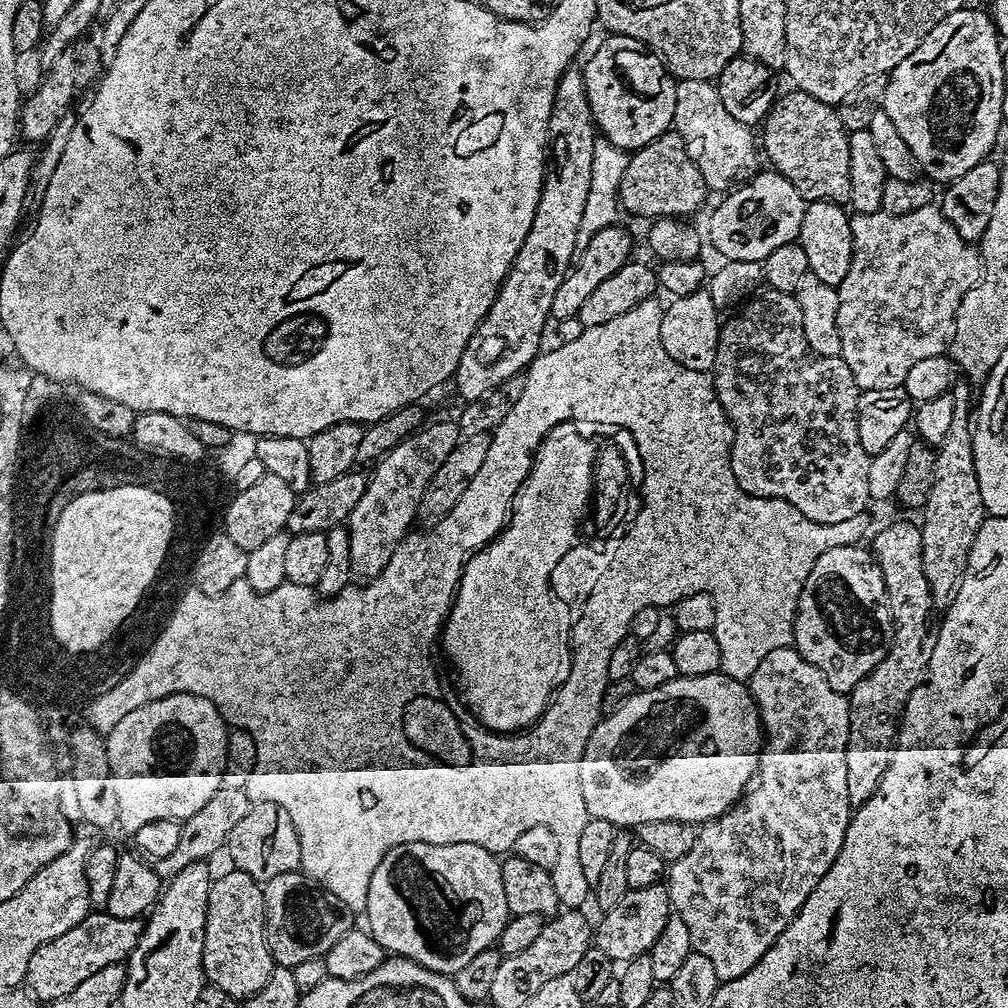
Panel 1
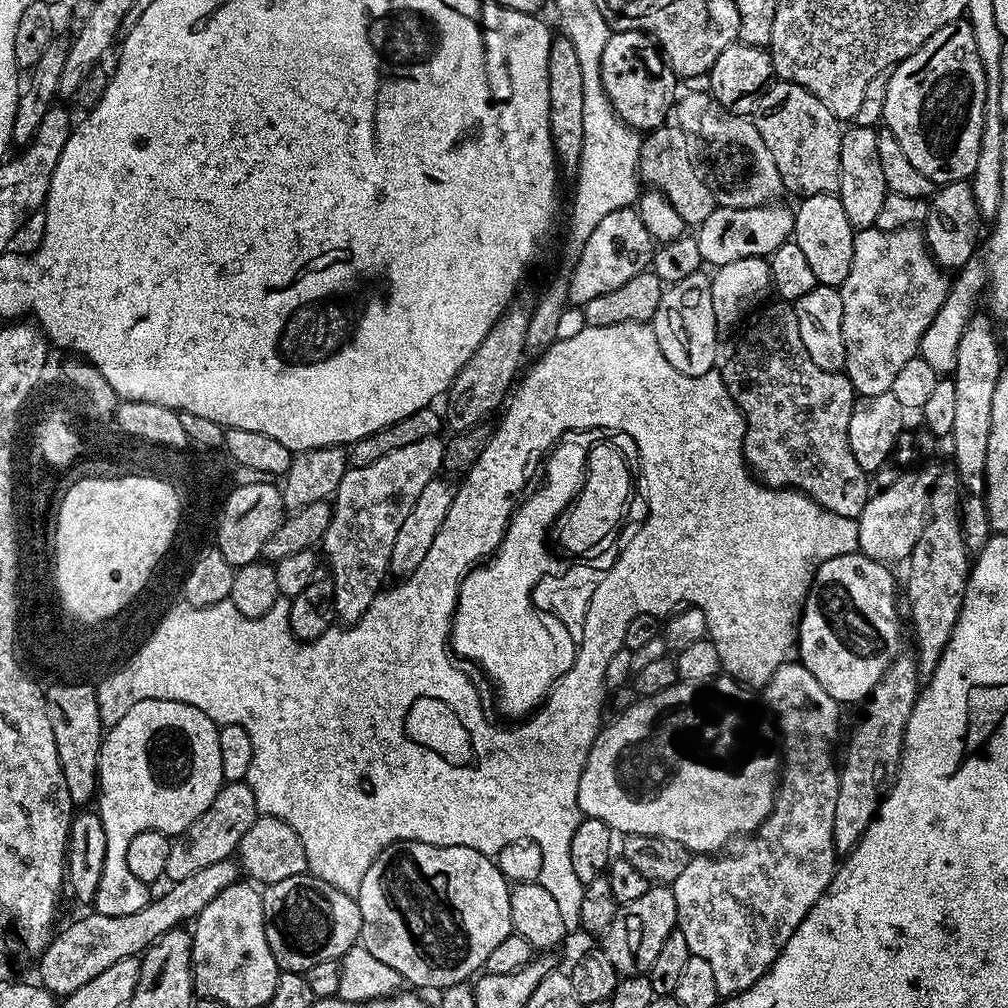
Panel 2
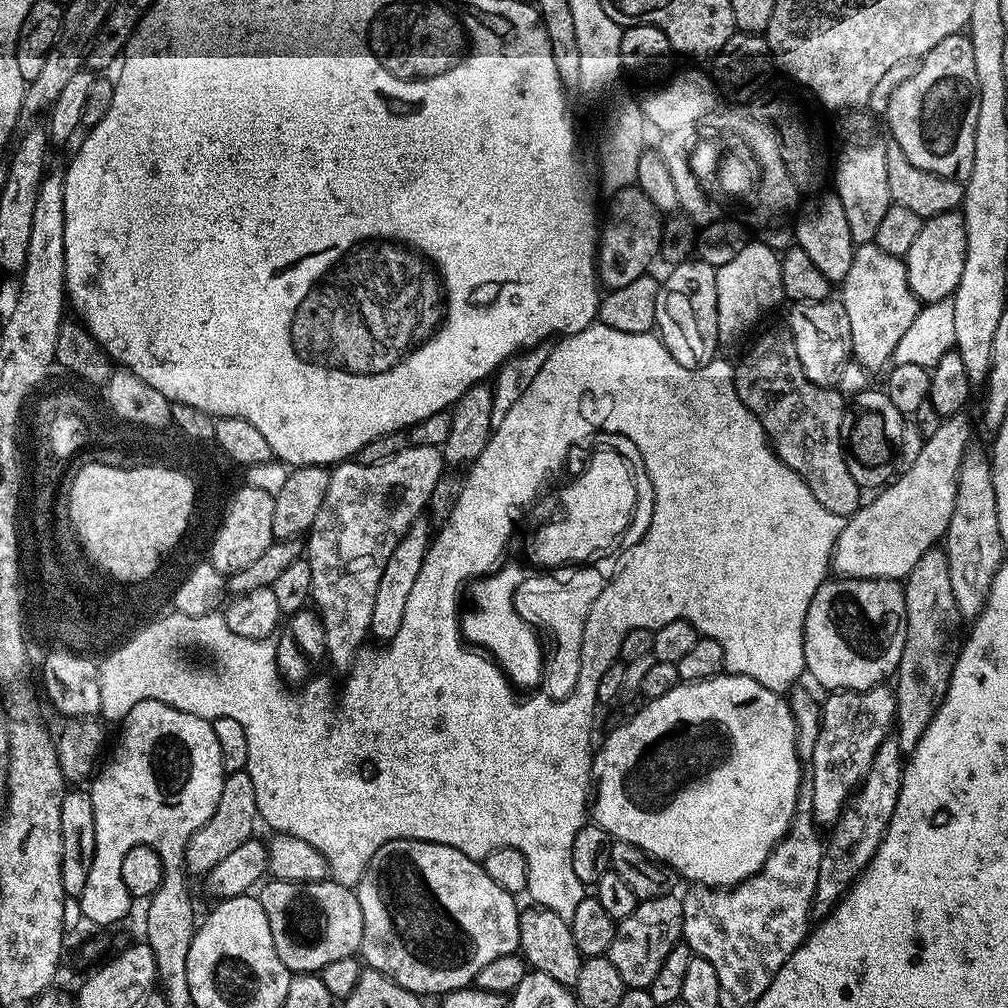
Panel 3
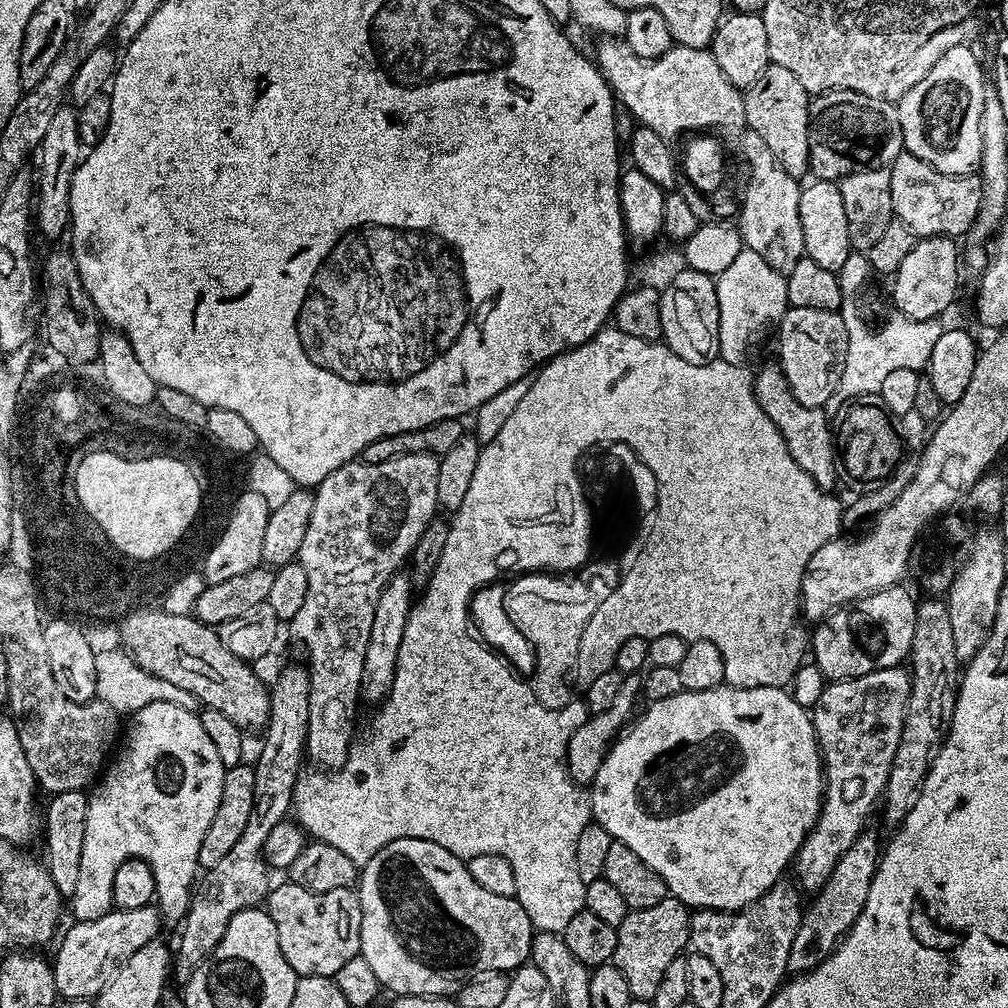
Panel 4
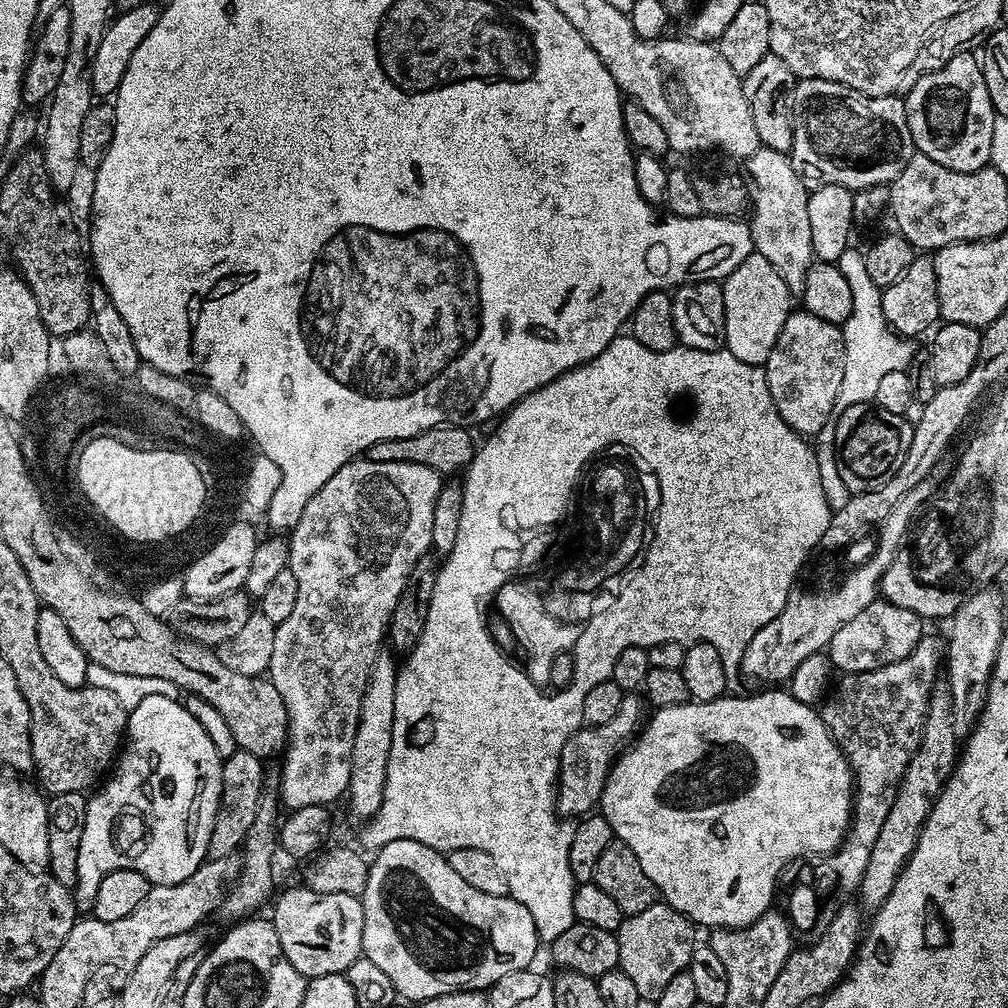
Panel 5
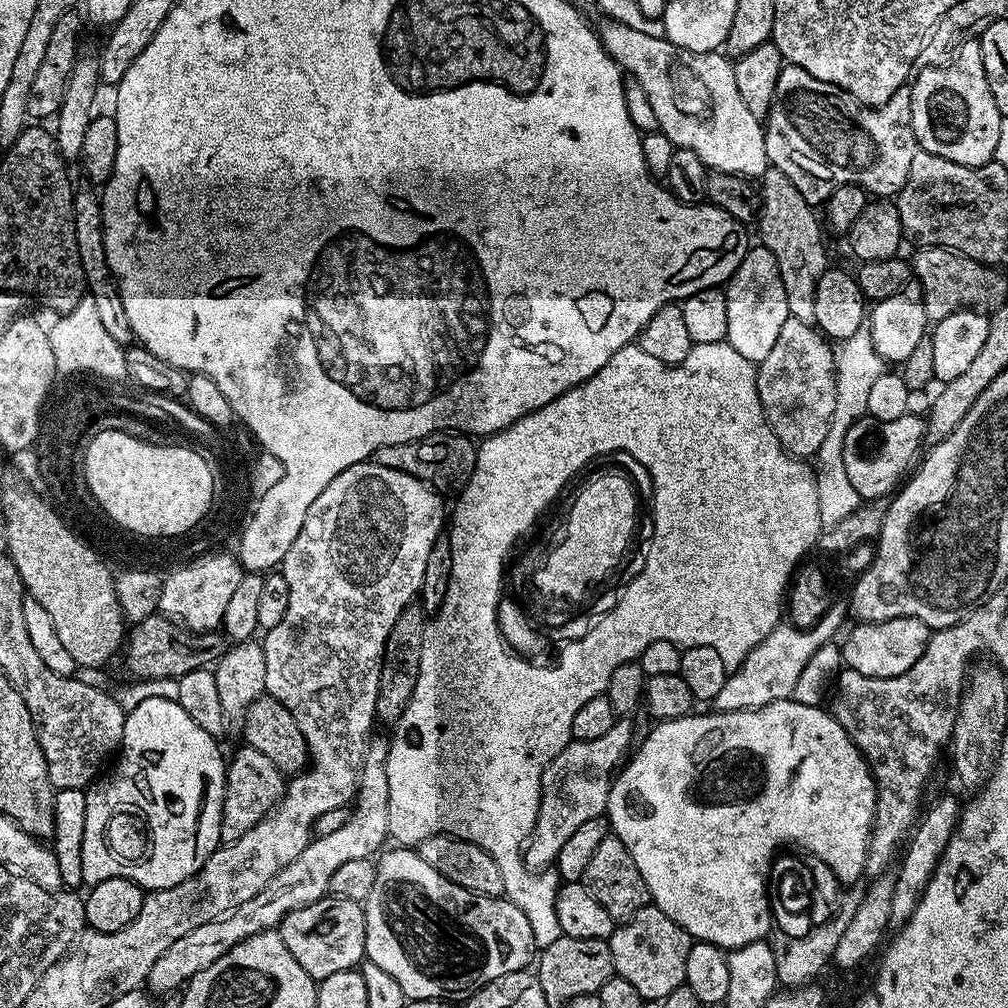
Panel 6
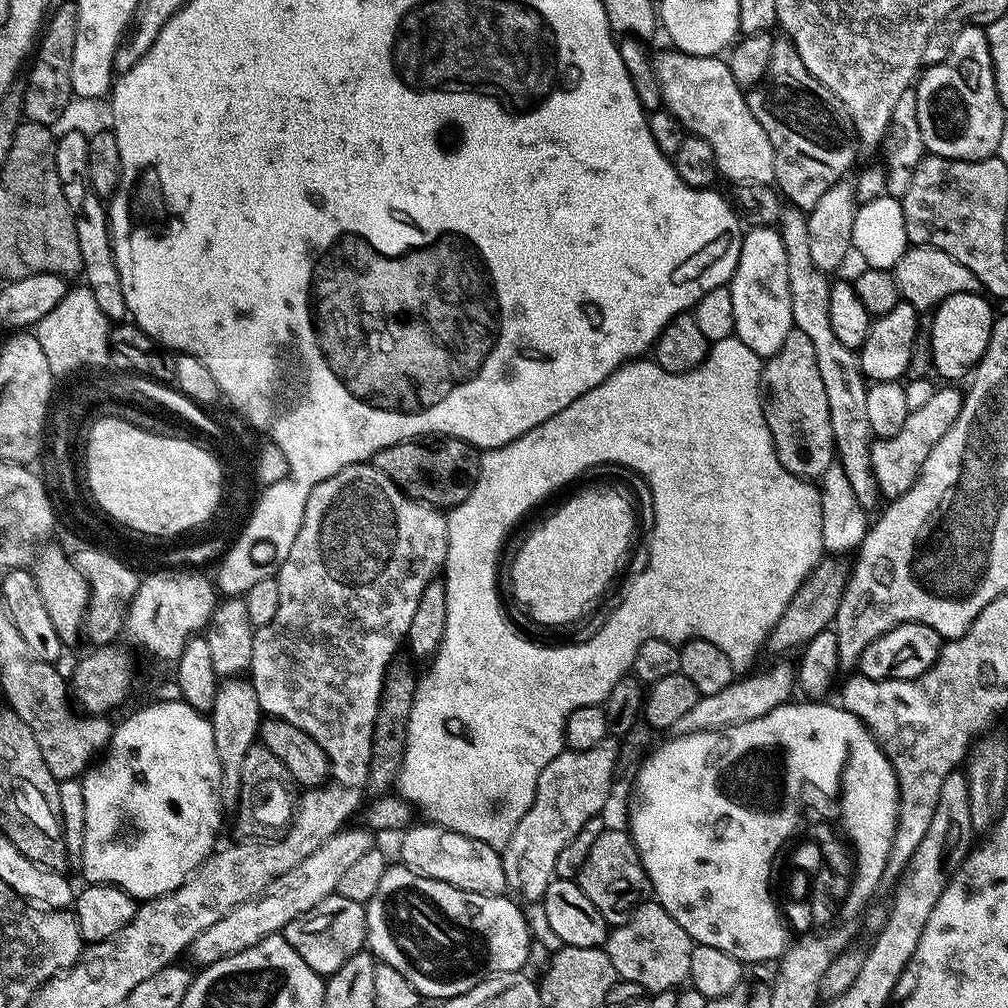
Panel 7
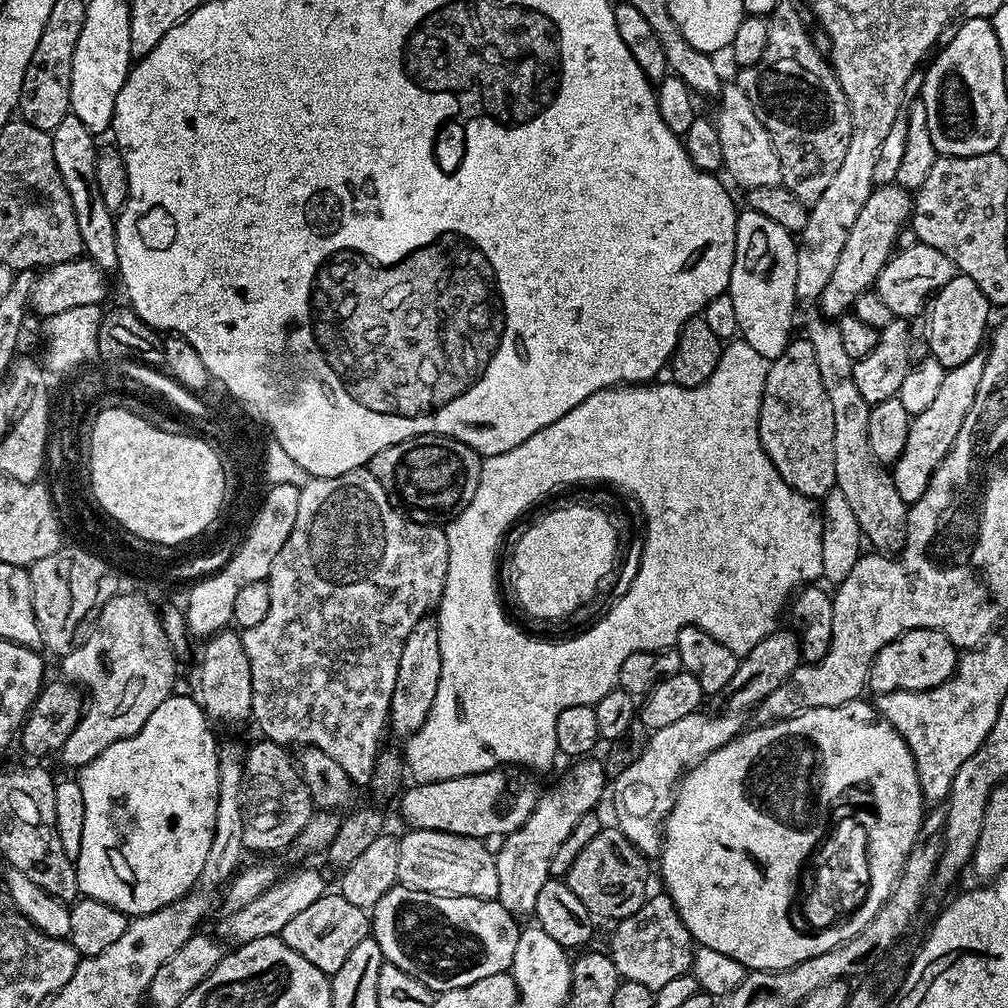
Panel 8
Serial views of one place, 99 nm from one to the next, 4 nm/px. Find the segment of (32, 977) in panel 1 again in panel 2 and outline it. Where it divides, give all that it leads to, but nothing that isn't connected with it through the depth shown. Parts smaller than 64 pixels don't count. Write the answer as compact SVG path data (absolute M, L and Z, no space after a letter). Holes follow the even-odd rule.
M235 859L214 862L214 866L206 866L206 870L190 874L190 878L175 881L171 885L172 889L161 900L153 899L148 907L134 910L134 914L111 916L92 910L89 911L89 916L66 925L64 929L61 927L38 957L39 987L57 998L63 998L74 994L74 990L81 986L86 986L86 982L98 978L98 974L102 974L102 970L107 970L109 966L114 966L114 962L122 962L122 958L131 956L139 957L162 934L181 927L185 922L195 921L201 910L210 906L210 902L214 902L214 898L218 898L226 886L237 883L236 872L238 873L238 864Z

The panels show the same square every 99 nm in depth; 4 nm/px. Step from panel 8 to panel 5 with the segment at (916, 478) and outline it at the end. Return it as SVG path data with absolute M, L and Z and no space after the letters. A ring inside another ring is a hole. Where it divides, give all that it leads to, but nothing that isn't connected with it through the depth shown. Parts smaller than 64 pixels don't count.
M869 402L839 409L834 423L838 474L842 474L842 482L846 482L849 493L878 490L878 486L898 474L898 466L906 459L912 437L912 424L904 415L890 414L890 410L882 410Z

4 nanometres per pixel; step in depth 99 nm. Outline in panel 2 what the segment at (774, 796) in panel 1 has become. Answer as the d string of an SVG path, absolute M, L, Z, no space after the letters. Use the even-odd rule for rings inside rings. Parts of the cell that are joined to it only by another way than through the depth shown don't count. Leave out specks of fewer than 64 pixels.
M789 662L778 666L778 670L774 670L774 674L767 684L764 685L762 695L764 695L765 702L768 703L769 710L776 715L776 720L780 723L780 736L784 739L782 775L778 780L778 791L776 793L776 802L772 805L772 813L765 818L762 826L751 838L743 841L743 844L745 844L741 852L736 852L733 856L724 856L728 854L693 855L689 859L686 870L682 870L682 874L678 874L678 878L670 885L674 894L674 902L676 903L678 930L682 934L686 934L686 946L690 946L692 954L698 958L703 958L711 966L716 985L718 986L718 994L722 998L737 996L737 994L744 992L750 986L754 986L754 982L758 982L758 978L765 976L768 968L778 958L782 946L786 946L790 934L794 934L794 930L798 930L802 918L806 918L806 914L814 906L814 902L818 902L818 898L830 886L832 877L836 875L838 867L838 853L834 846L834 802L838 802L840 773L838 771L838 754L836 758L836 752L832 747L835 746L836 735L840 732L841 705L837 704L834 698L830 698L830 694L826 694L826 690L822 690L822 685L818 683L818 678L814 678L814 674L810 674L810 670L806 670L806 666L799 662Z

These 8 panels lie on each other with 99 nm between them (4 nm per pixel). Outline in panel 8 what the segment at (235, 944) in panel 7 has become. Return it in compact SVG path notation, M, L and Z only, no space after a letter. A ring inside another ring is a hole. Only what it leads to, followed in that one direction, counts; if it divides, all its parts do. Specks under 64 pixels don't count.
M300 868L297 872L290 873L289 876L281 875L276 883L258 895L254 902L250 902L237 913L225 915L221 919L221 924L214 929L215 935L225 941L236 940L237 945L267 936L279 936L280 931L286 926L286 922L290 922L290 918L302 914L302 910L306 910L306 906L318 902L318 898L325 895L325 892L324 876L316 868Z

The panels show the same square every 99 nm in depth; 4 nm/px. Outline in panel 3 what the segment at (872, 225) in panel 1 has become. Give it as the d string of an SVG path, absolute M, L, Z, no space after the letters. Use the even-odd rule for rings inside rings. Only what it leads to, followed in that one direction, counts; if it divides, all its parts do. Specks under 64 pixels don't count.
M874 242L857 247L850 270L846 270L846 278L839 285L838 299L846 310L846 318L850 318L852 355L869 369L892 360L902 334L910 330L910 322L914 322L922 307L908 285L907 263L899 256L886 254Z

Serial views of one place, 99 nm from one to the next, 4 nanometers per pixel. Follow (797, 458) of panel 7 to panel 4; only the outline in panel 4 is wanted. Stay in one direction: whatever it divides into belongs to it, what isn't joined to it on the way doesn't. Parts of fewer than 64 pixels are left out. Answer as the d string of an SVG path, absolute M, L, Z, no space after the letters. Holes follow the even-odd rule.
M789 307L780 319L780 357L778 363L784 371L786 382L802 402L802 406L824 408L827 400L837 395L842 370L846 366L846 322L839 312L830 310L806 310L805 308Z

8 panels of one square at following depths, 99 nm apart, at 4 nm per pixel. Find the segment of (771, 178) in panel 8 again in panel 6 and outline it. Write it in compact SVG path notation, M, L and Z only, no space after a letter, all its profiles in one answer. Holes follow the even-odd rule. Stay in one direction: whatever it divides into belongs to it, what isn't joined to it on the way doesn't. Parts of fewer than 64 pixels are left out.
M613 20L607 21L606 25L601 26L598 35L603 43L603 48L610 54L613 61L619 65L619 67L627 74L632 75L640 82L644 93L648 97L648 102L652 105L652 109L656 115L656 120L658 122L659 131L661 131L669 140L671 140L673 146L682 149L692 149L702 162L707 165L710 170L722 172L725 174L735 174L740 177L745 178L760 178L763 177L765 172L769 168L768 155L766 154L765 146L765 134L764 127L761 119L752 114L746 107L746 102L742 100L742 94L738 91L738 84L735 81L733 63L719 51L715 52L696 52L683 50L682 47L674 46L667 37L663 38L652 38L652 36L647 36L643 32L634 30L630 26L626 26L620 22Z

